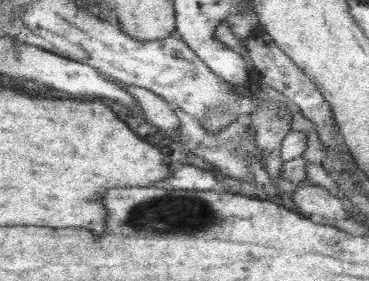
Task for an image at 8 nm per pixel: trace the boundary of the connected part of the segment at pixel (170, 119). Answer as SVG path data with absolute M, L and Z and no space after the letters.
M100 73L105 79L110 79L116 83L121 89L128 91L137 101L140 108L145 111L145 119L155 127L161 128L163 131L176 132L180 131L180 119L177 119L172 106L159 95L155 95L152 91L136 85L127 85L113 79L110 75Z

